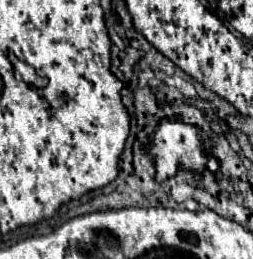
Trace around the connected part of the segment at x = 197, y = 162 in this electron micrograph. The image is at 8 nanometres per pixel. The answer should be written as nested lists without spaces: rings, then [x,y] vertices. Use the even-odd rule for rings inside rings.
[[[161,121],[161,125],[157,127],[155,131],[155,137],[153,137],[153,143],[151,147],[147,149],[149,155],[153,155],[155,159],[155,179],[157,181],[165,181],[167,177],[175,175],[179,165],[183,169],[209,169],[213,173],[219,175],[219,167],[217,165],[217,159],[215,157],[209,157],[207,153],[207,145],[205,145],[205,139],[201,137],[201,131],[199,129],[193,129],[193,125],[185,125],[185,123],[171,123],[171,121]]]

